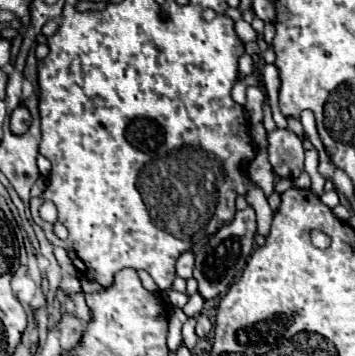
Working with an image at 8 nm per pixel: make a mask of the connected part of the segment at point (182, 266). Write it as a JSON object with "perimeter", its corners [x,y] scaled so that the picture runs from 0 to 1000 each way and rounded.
{"perimeter":[[[544,705],[510,711],[504,728],[499,728],[499,772],[515,778],[515,784],[532,784],[538,767],[544,767],[544,750],[549,750],[549,716],[544,716]]]}

